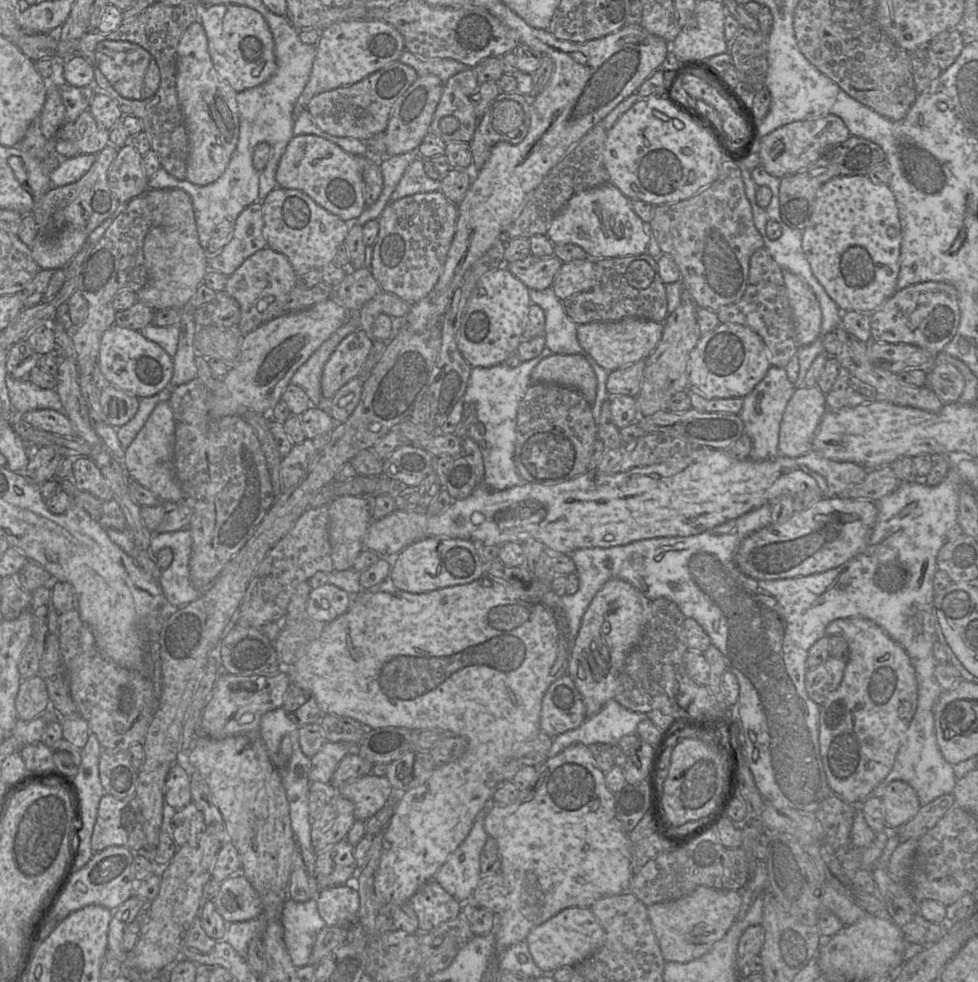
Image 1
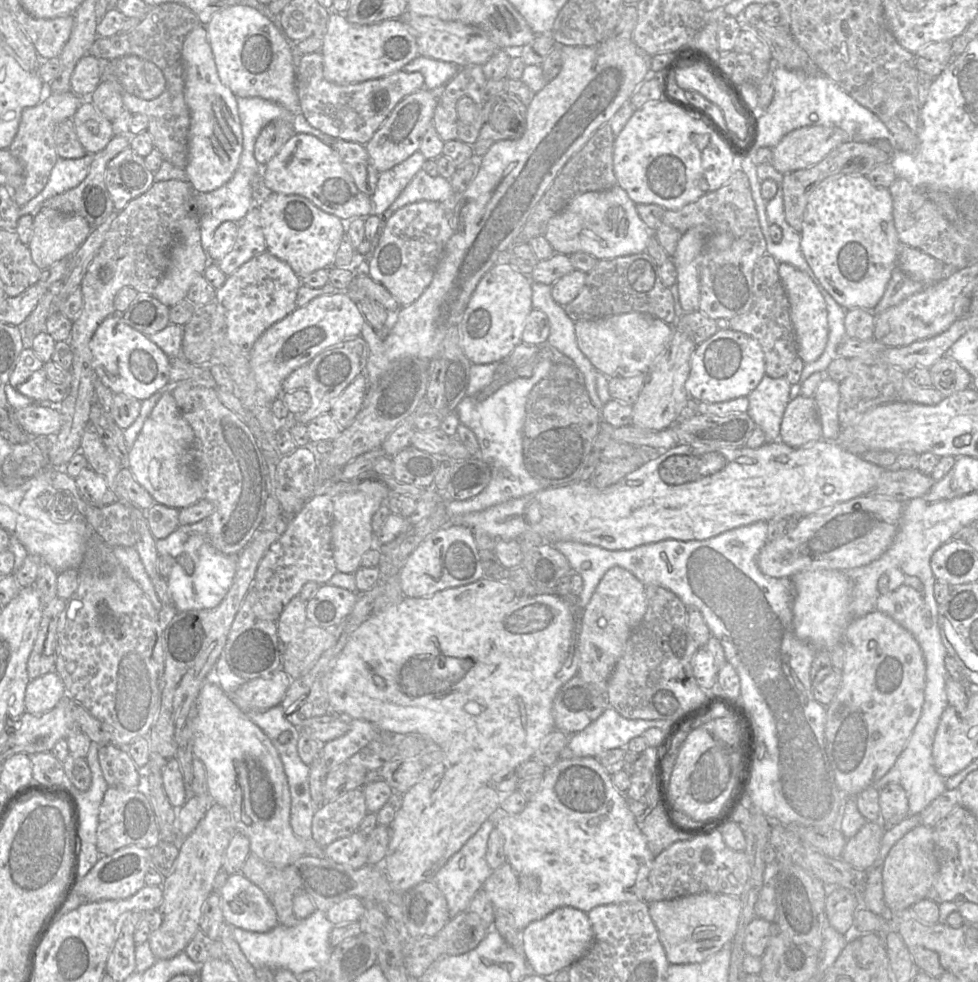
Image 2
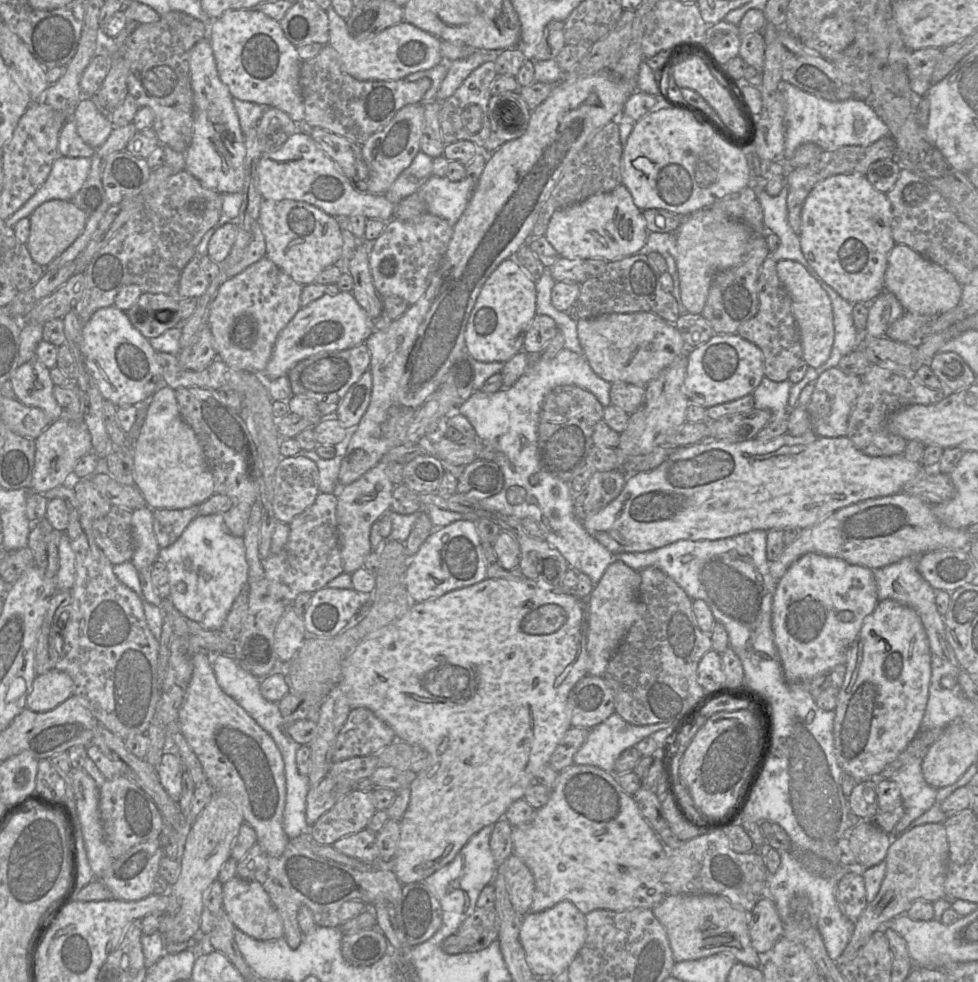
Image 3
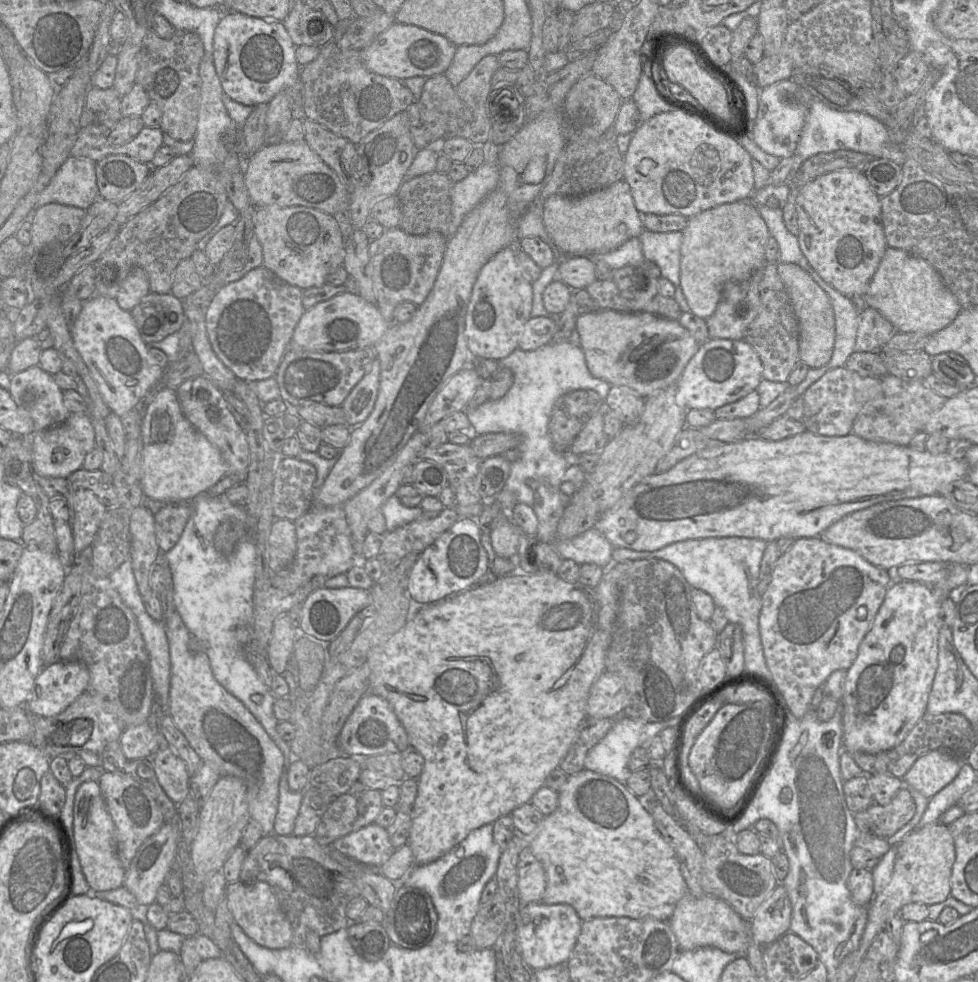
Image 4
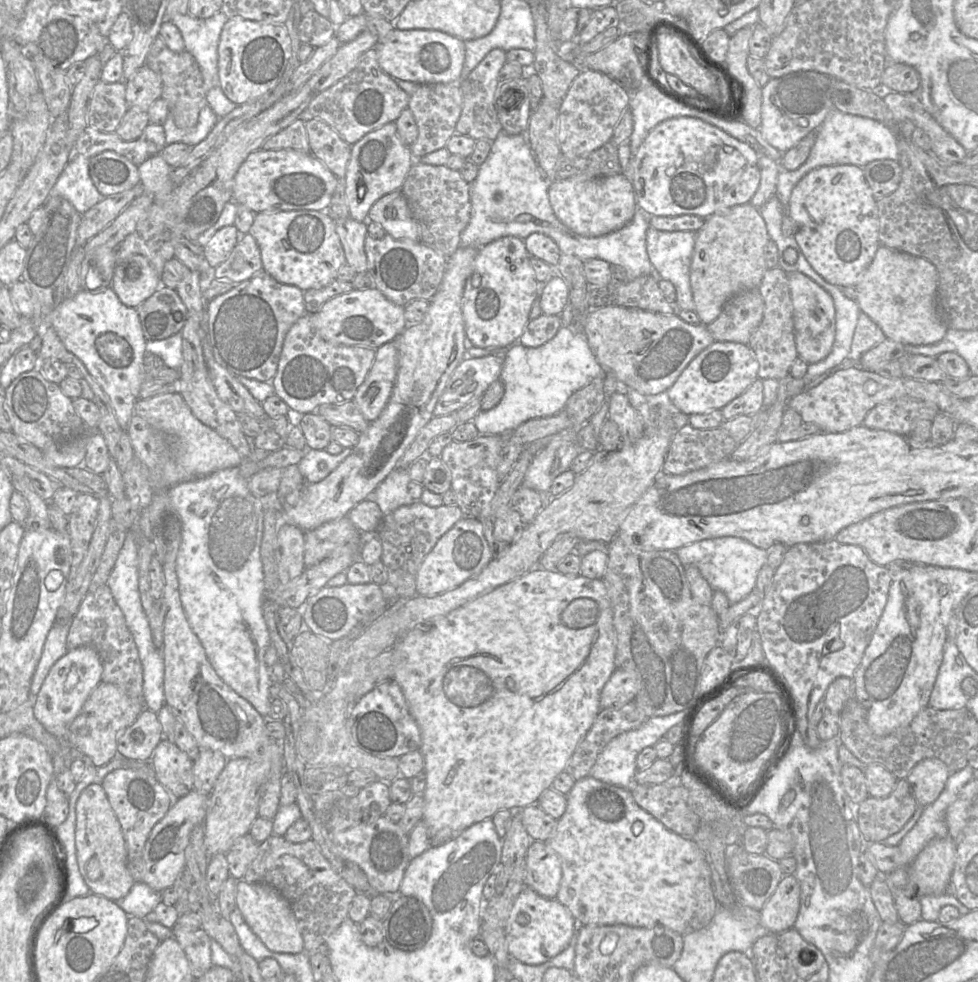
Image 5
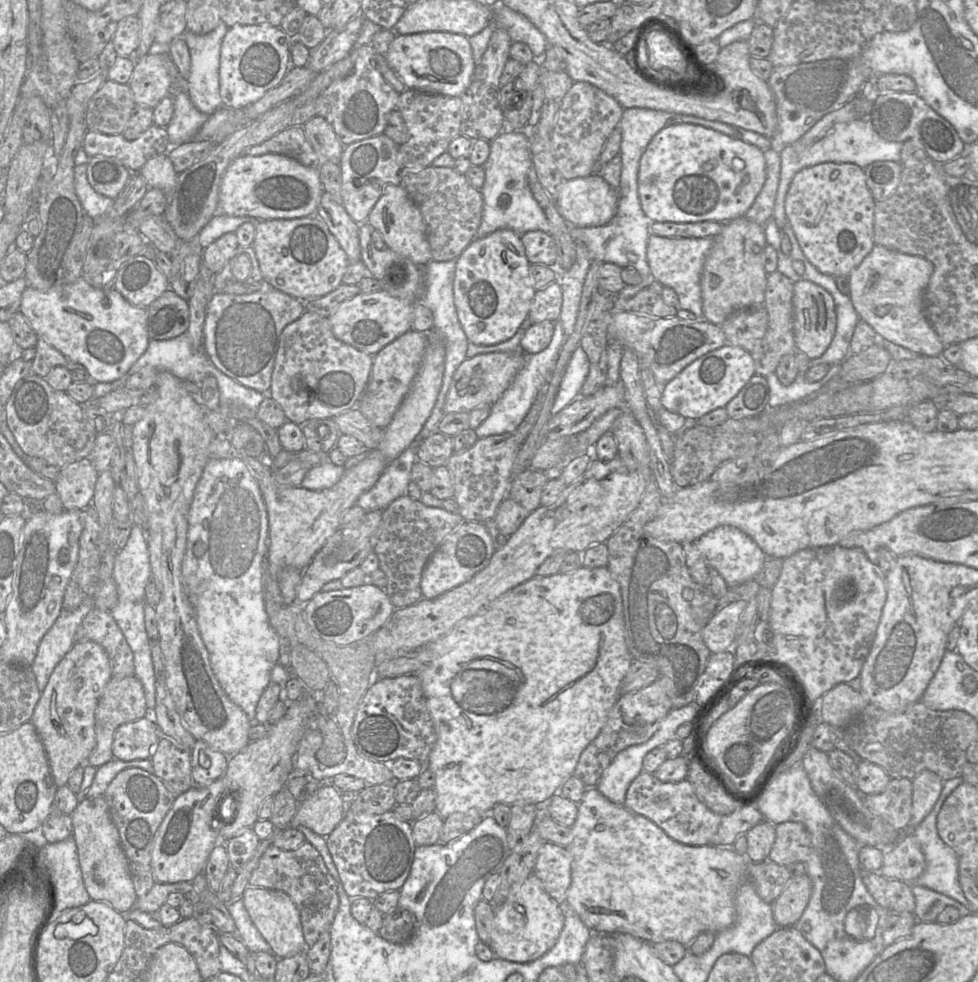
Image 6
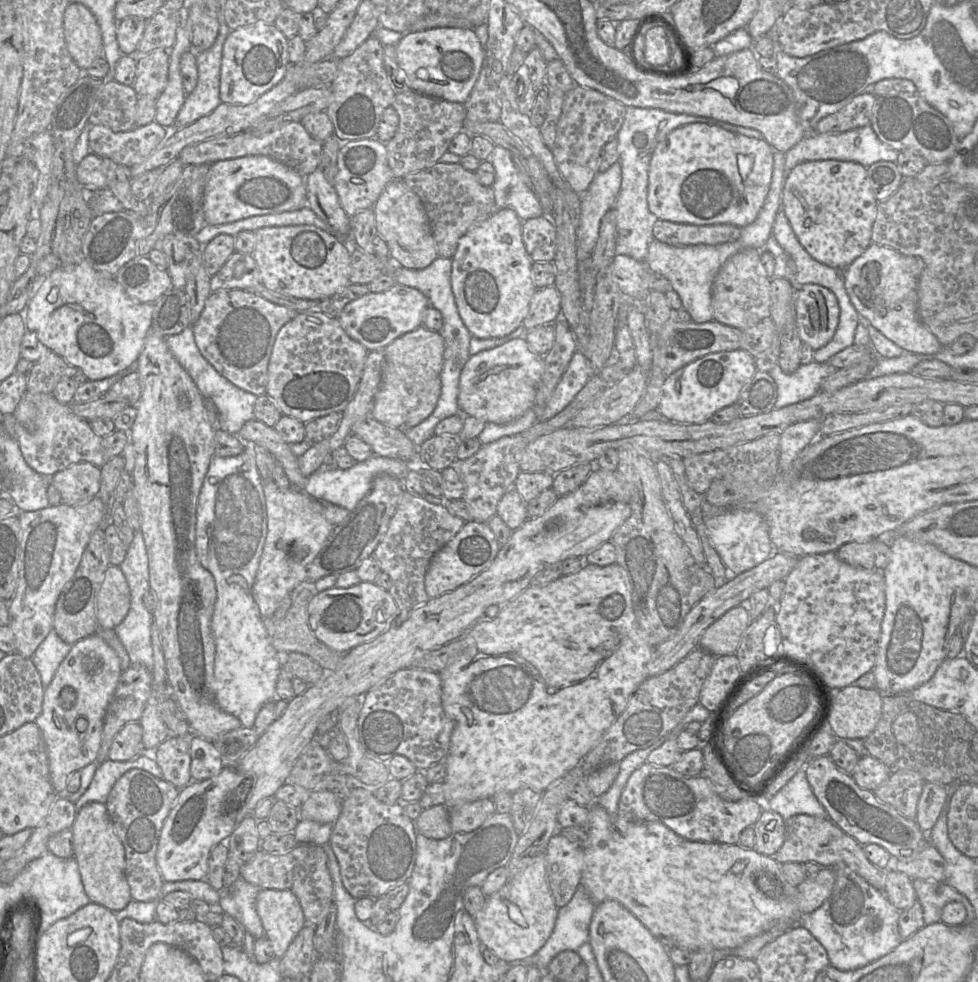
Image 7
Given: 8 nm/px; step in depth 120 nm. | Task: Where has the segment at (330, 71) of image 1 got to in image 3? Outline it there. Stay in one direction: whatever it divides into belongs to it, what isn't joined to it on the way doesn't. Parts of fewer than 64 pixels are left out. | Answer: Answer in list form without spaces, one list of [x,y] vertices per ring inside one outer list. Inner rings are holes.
[[[331,6],[326,10],[329,19],[329,45],[339,54],[343,72],[360,81],[405,79],[409,74],[428,70],[443,61],[441,40],[411,23],[402,21],[378,34],[356,39],[348,31],[346,20]]]

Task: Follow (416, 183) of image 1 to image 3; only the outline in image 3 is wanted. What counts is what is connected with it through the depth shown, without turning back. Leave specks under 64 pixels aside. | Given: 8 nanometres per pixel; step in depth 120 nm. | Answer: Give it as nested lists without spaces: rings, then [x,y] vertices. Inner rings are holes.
[[[432,175],[417,192],[426,202],[429,213],[454,226],[463,214],[476,182],[466,177],[450,181],[446,176]]]

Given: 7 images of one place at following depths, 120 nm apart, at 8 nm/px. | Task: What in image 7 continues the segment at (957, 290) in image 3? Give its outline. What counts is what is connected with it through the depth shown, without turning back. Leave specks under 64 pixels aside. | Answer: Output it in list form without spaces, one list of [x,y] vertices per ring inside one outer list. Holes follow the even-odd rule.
[[[872,242],[846,269],[840,271],[847,295],[859,316],[866,318],[876,330],[905,352],[933,355],[945,347],[918,315],[917,287],[924,268],[921,257],[904,255]]]

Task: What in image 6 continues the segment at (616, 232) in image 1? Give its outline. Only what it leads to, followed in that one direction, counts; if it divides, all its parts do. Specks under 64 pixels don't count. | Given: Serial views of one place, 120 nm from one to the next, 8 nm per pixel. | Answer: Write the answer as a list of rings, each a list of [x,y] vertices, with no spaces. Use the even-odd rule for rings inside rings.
[[[598,173],[571,180],[559,185],[556,208],[571,226],[598,227],[606,225],[614,217],[618,206],[618,190],[613,189]]]

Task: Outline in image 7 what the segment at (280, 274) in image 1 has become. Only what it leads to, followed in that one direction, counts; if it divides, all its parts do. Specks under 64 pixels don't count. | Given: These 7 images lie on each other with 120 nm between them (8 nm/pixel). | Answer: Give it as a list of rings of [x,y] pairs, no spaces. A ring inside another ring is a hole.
[[[219,289],[212,291],[196,323],[192,325],[195,343],[202,356],[216,371],[238,388],[256,396],[266,393],[268,363],[278,331],[299,312],[278,305],[247,290]]]

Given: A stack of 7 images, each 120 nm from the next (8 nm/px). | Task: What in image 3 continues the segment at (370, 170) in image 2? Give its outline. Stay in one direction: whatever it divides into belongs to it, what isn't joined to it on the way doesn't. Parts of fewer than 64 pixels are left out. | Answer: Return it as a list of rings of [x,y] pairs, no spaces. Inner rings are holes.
[[[310,128],[310,136],[322,148],[322,150],[334,161],[340,172],[348,179],[351,186],[357,192],[367,192],[369,171],[362,155],[362,145],[329,132],[321,128]]]

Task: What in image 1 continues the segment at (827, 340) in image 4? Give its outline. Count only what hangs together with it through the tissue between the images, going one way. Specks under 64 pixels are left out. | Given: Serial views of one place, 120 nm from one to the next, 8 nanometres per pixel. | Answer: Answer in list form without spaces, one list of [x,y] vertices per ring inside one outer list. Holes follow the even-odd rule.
[[[783,271],[783,280],[798,347],[807,346],[821,336],[822,313],[819,302],[810,286],[800,276]]]

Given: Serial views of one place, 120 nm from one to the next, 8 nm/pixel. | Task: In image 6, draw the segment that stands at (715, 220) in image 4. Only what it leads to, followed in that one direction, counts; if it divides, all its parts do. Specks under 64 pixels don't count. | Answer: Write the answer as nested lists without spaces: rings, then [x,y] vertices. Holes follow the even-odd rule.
[[[745,216],[723,224],[721,232],[714,237],[713,246],[708,252],[701,272],[701,293],[704,319],[721,326],[733,312],[746,308],[764,307],[767,273],[763,267],[763,253],[767,245],[764,225],[759,225]]]

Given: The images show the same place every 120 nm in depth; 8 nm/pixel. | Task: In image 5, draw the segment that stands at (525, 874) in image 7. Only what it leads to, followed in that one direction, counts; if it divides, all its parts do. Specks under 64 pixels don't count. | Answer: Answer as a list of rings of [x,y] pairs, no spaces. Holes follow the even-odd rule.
[[[526,886],[513,903],[503,926],[510,958],[527,965],[545,963],[567,948],[578,926],[570,911],[556,898],[545,898]]]

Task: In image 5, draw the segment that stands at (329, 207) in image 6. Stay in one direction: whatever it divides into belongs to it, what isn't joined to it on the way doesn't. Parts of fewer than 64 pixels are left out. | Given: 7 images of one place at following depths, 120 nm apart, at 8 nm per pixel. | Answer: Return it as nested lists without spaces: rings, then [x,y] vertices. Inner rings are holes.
[[[351,217],[334,220],[336,232],[344,248],[346,264],[354,268],[357,273],[367,272],[365,252],[365,239],[368,235],[367,223],[359,222]]]

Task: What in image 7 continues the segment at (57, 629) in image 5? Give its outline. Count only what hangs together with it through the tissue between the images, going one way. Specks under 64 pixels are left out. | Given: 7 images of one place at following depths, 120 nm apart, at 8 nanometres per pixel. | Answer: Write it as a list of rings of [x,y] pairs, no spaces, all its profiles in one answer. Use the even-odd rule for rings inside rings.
[[[52,628],[34,652],[31,660],[40,673],[44,688],[52,681],[56,670],[71,647],[72,645],[64,642]]]

